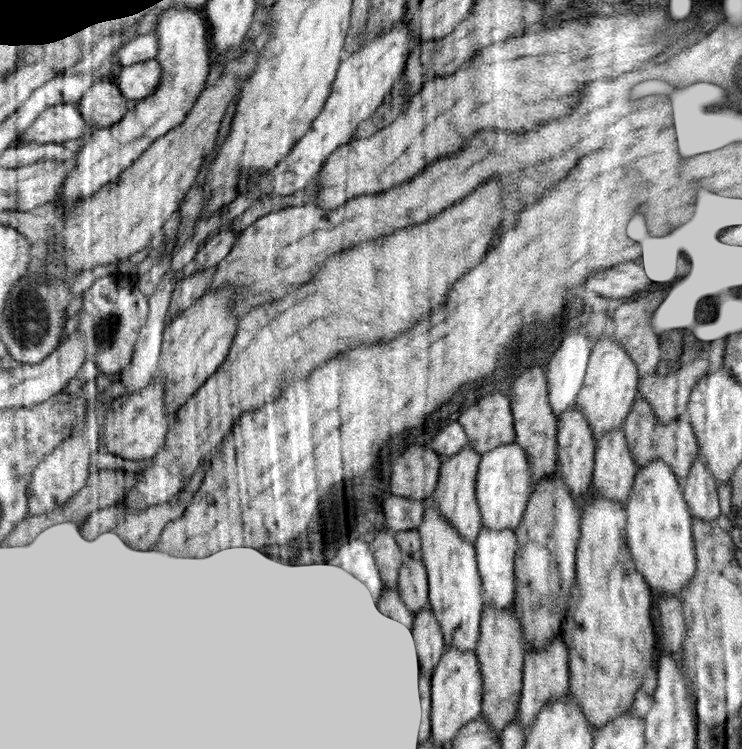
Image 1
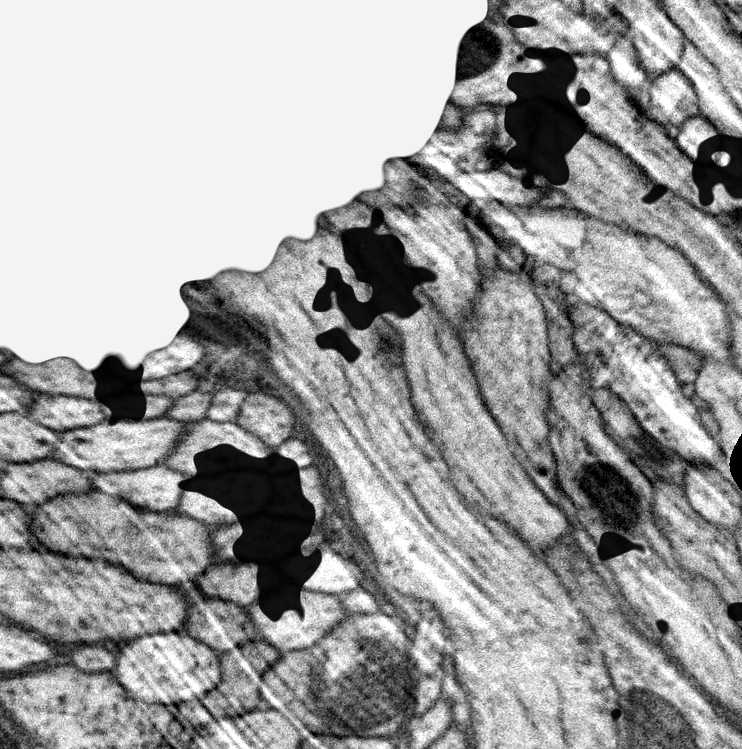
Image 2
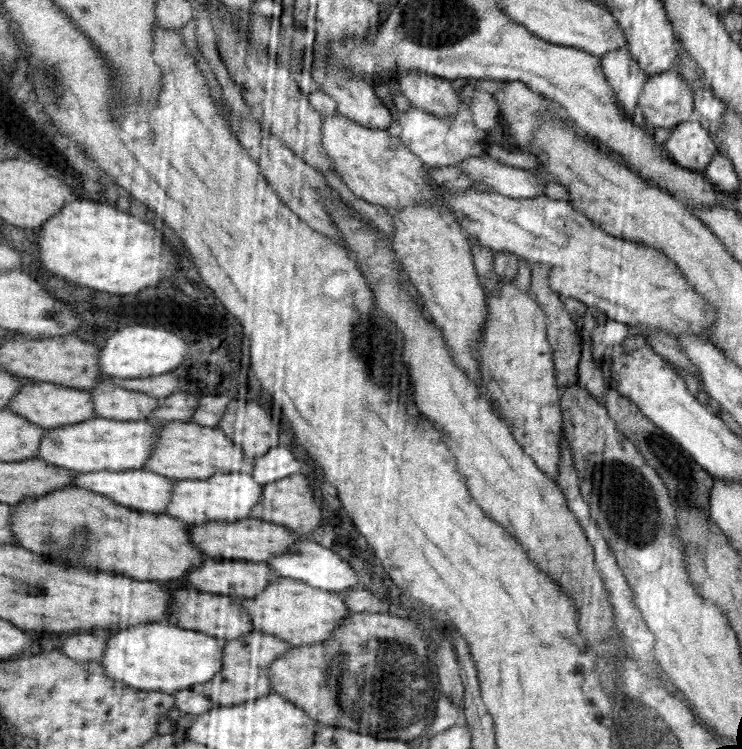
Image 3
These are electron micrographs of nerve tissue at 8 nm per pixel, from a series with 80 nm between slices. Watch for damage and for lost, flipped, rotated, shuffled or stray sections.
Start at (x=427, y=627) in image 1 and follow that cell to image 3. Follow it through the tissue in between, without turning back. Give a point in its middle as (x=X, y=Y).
(x=51, y=406)

